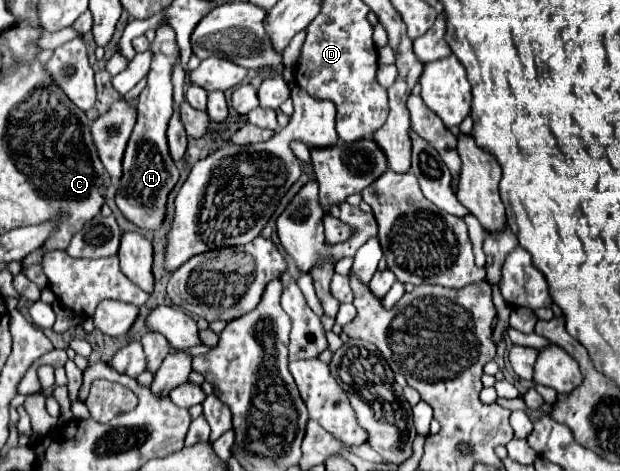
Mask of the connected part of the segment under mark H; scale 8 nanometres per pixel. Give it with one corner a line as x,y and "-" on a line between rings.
166,22
156,30
156,38
150,44
150,52
152,52
152,64
146,76
148,84
138,96
138,106
136,106
138,120
124,152
124,164
122,164
124,174
118,184
118,194
116,194
116,204
122,210
122,214
142,230
156,230
162,224
168,192
174,188
174,184
180,178
178,168
170,160
170,154
166,148
166,126
168,126
168,120
172,116
172,106
174,106
172,68
180,60
174,30

